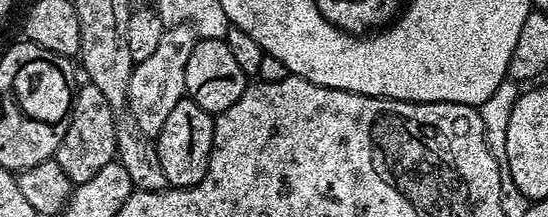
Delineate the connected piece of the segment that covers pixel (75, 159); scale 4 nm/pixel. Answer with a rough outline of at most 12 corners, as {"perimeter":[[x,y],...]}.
{"perimeter":[[76,88],[54,161],[72,186],[117,157],[116,110]]}

